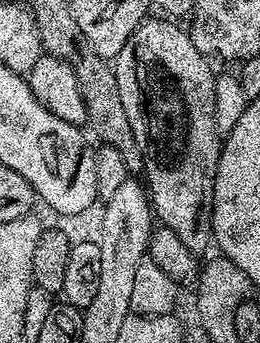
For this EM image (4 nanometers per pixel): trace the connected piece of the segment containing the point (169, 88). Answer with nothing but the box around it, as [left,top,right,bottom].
[114,16,222,256]

